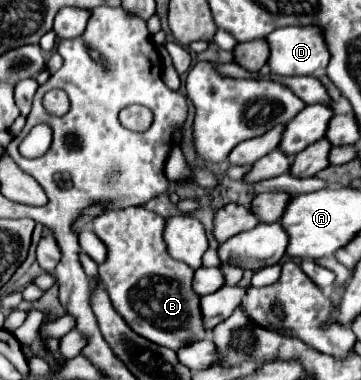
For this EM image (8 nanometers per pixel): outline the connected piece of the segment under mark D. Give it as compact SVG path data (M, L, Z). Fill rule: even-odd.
M286 26L278 28L272 34L266 36L270 42L270 58L268 64L272 68L272 74L280 76L300 76L300 74L318 74L326 70L330 62L330 50L324 40L324 32L320 26Z

